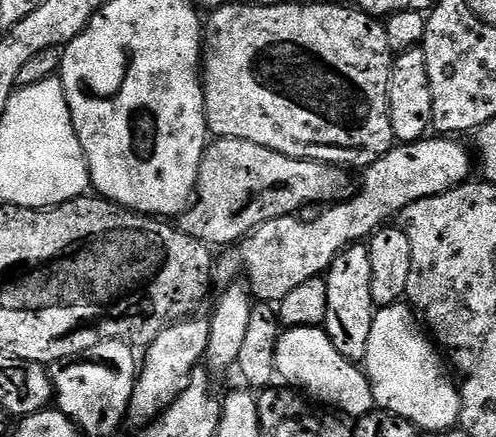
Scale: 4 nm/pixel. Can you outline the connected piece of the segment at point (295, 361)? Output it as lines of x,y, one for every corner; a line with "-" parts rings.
318,326
287,328
280,333
275,373
280,379
284,378
287,381
284,383
288,387
310,396
316,403
324,402
324,404
319,404
348,419
364,418
366,414
372,413
376,409
371,382
366,373
356,363
341,356
341,352
337,352
337,348
333,344
333,340
329,340
326,329

